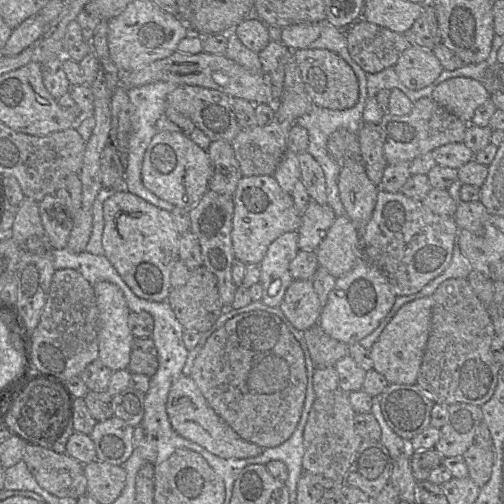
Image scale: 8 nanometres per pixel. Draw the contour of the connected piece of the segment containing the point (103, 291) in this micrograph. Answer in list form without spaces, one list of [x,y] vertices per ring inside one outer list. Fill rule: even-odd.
[[[100,281],[93,287],[99,310],[98,359],[112,372],[128,369],[135,337],[128,325],[126,299],[113,283]]]

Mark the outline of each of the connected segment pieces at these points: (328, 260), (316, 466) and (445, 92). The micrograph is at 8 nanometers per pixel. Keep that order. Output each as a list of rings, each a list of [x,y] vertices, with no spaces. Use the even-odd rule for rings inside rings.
[[[336,216],[315,250],[319,266],[339,278],[360,259],[360,233],[347,216]]]
[[[340,389],[323,397],[316,397],[303,434],[304,472],[318,474],[334,481],[345,481],[353,457],[362,442],[355,429],[355,415],[348,393]]]
[[[468,77],[450,78],[437,85],[431,96],[467,123],[478,107],[491,99],[491,94],[479,81]]]

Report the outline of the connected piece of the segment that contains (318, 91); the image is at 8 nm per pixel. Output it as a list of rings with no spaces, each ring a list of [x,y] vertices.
[[[298,49],[293,53],[304,87],[315,105],[331,110],[346,110],[356,105],[359,82],[352,67],[341,56],[323,49]]]

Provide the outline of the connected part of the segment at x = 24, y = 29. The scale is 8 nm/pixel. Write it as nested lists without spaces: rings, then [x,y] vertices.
[[[39,14],[23,21],[12,30],[11,36],[2,49],[3,56],[16,56],[37,41],[45,32],[48,23]]]

